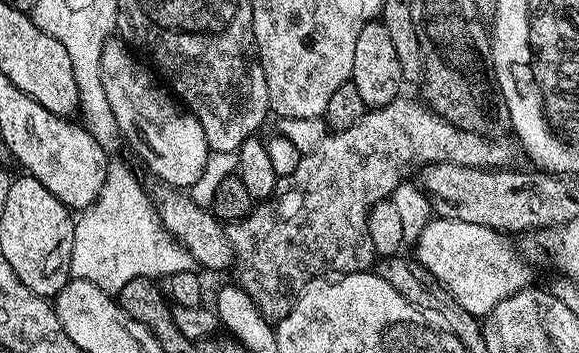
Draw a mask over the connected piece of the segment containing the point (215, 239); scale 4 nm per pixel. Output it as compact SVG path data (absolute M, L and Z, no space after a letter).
M155 181L154 185L149 185L148 193L161 227L177 245L187 251L193 263L210 270L224 270L231 266L236 253L233 237L231 240L226 232L227 227L209 209L197 205L189 193L167 182Z

